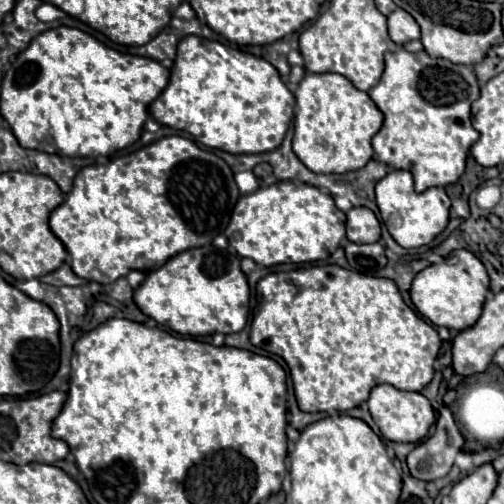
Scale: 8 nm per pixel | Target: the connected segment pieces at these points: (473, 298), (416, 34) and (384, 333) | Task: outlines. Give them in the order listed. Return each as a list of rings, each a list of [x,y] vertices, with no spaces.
[[[458,249],[450,253],[442,263],[422,269],[412,281],[410,297],[414,307],[434,325],[448,327],[450,331],[462,331],[478,321],[488,287],[490,279],[482,261],[468,249]]]
[[[396,9],[388,15],[388,35],[396,45],[404,45],[412,39],[420,39],[420,27],[404,9]]]
[[[314,265],[266,275],[258,281],[256,293],[260,293],[260,309],[250,327],[250,341],[286,361],[302,411],[342,413],[364,403],[374,385],[390,383],[396,389],[420,391],[434,377],[440,337],[402,301],[392,279],[362,275],[338,265]]]

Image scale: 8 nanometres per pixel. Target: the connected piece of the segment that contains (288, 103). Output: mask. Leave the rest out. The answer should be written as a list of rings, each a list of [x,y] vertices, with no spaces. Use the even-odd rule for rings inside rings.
[[[188,35],[178,43],[170,83],[158,99],[150,105],[150,115],[172,129],[190,133],[206,147],[222,149],[228,153],[264,153],[280,147],[286,129],[294,117],[294,95],[282,83],[278,71],[262,57],[254,57],[236,47],[218,41],[208,41],[198,35]]]

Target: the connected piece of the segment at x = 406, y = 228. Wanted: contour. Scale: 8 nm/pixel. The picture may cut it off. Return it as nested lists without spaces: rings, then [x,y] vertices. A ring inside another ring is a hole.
[[[392,169],[376,183],[376,203],[386,229],[394,241],[406,249],[428,245],[448,225],[450,199],[446,191],[442,187],[430,187],[424,193],[416,193],[412,173],[404,169]]]

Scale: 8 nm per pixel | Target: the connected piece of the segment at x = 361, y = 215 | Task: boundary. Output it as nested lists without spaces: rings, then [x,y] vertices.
[[[352,207],[346,221],[346,237],[352,243],[376,243],[380,239],[380,221],[366,207]]]

